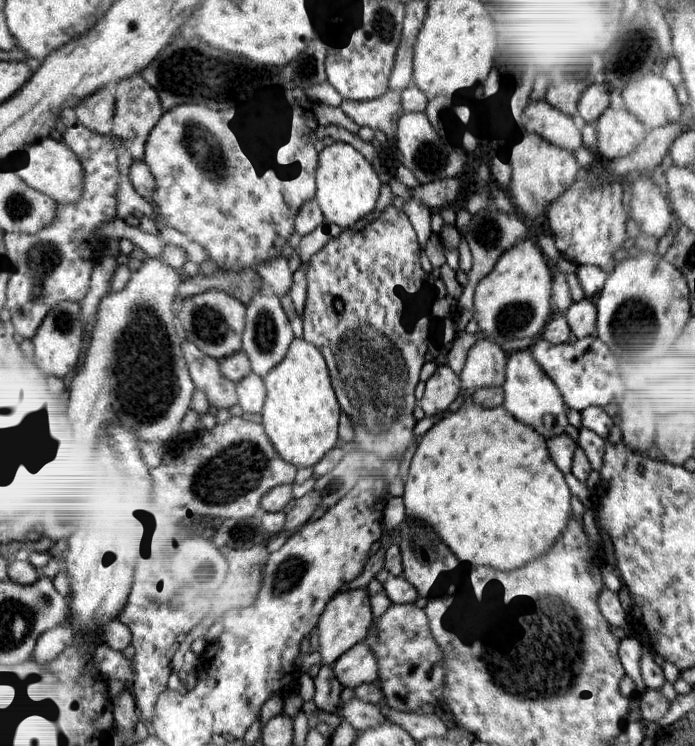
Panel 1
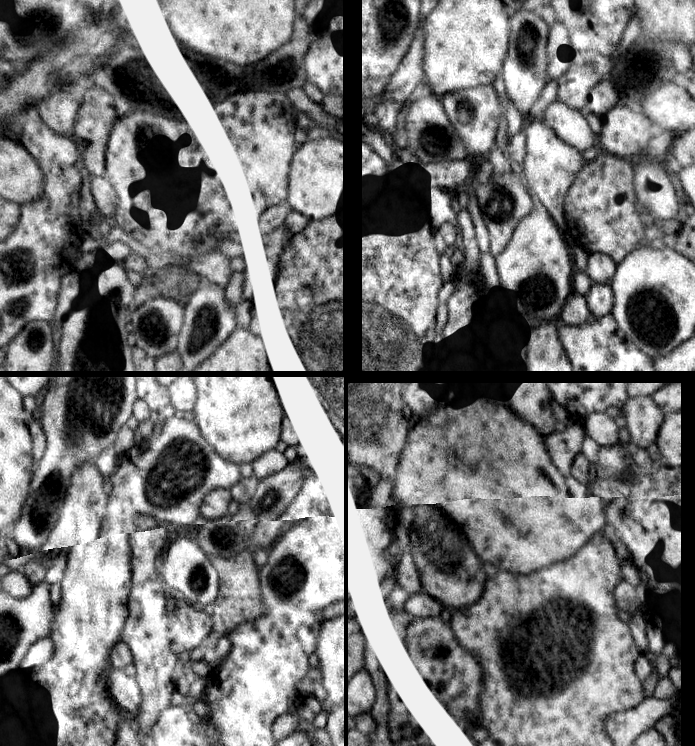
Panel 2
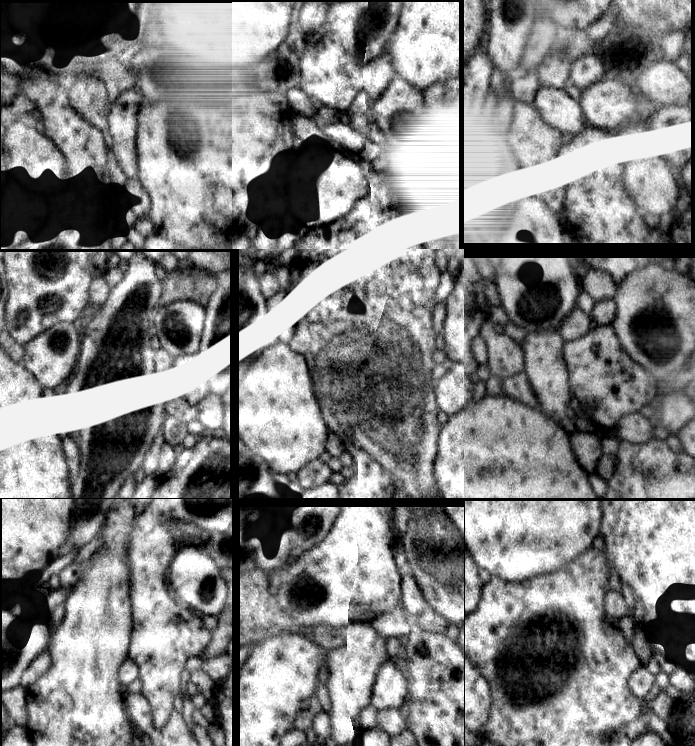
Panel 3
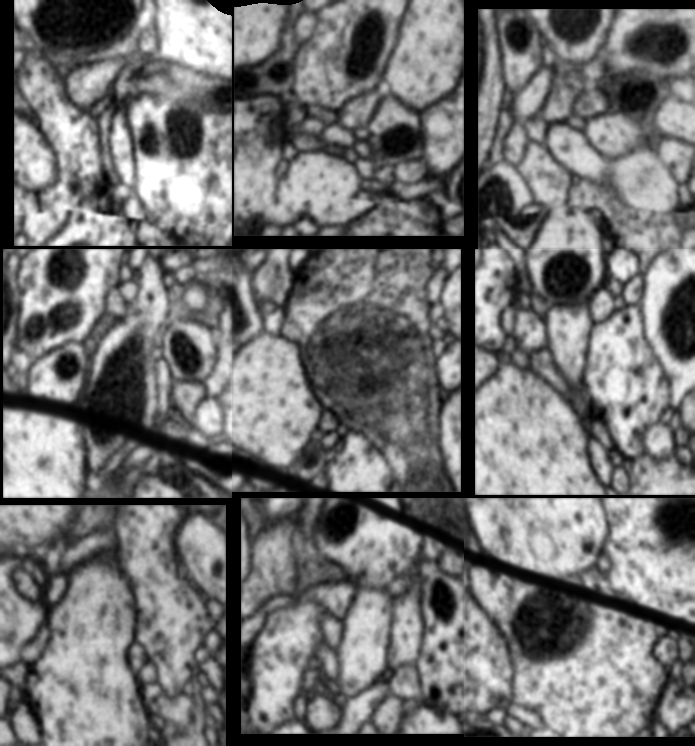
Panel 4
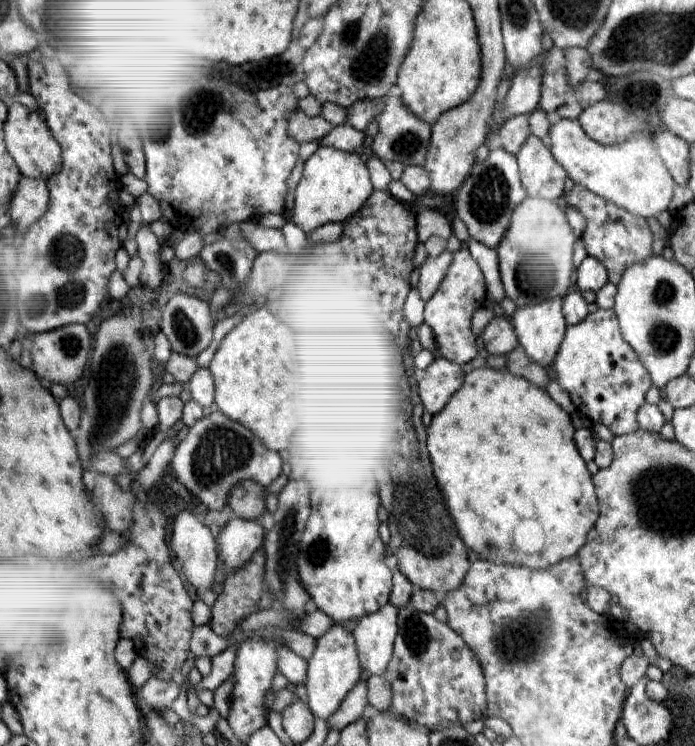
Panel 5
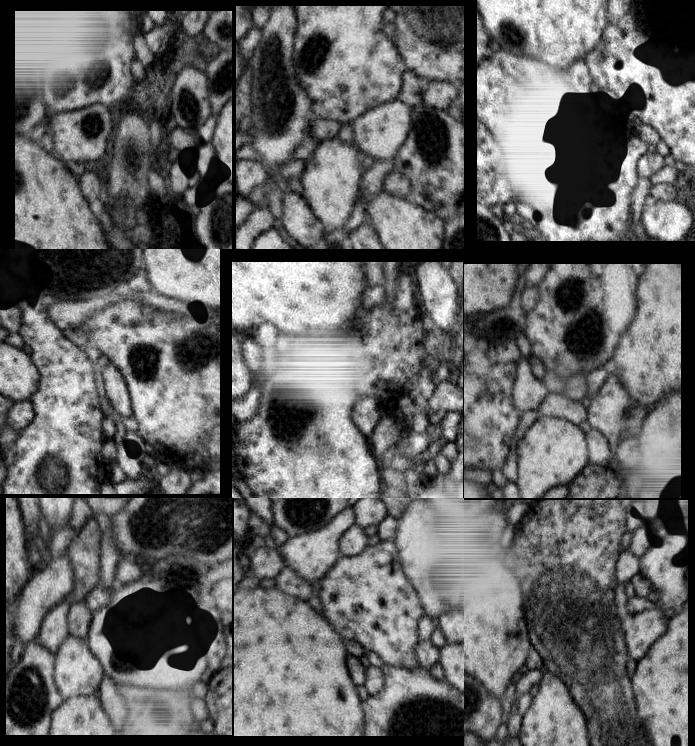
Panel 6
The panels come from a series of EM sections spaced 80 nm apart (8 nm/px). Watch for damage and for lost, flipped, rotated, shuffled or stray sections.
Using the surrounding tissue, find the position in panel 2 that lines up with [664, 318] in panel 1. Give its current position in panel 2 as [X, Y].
[680, 306]

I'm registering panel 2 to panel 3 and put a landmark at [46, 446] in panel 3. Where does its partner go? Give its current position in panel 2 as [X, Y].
[13, 422]

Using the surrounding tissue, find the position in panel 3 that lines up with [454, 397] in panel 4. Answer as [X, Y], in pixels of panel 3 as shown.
[453, 421]

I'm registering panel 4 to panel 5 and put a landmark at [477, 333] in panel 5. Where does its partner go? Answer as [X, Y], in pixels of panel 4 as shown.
[508, 322]

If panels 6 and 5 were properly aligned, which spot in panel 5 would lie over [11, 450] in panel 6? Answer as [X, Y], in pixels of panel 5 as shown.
[29, 228]

